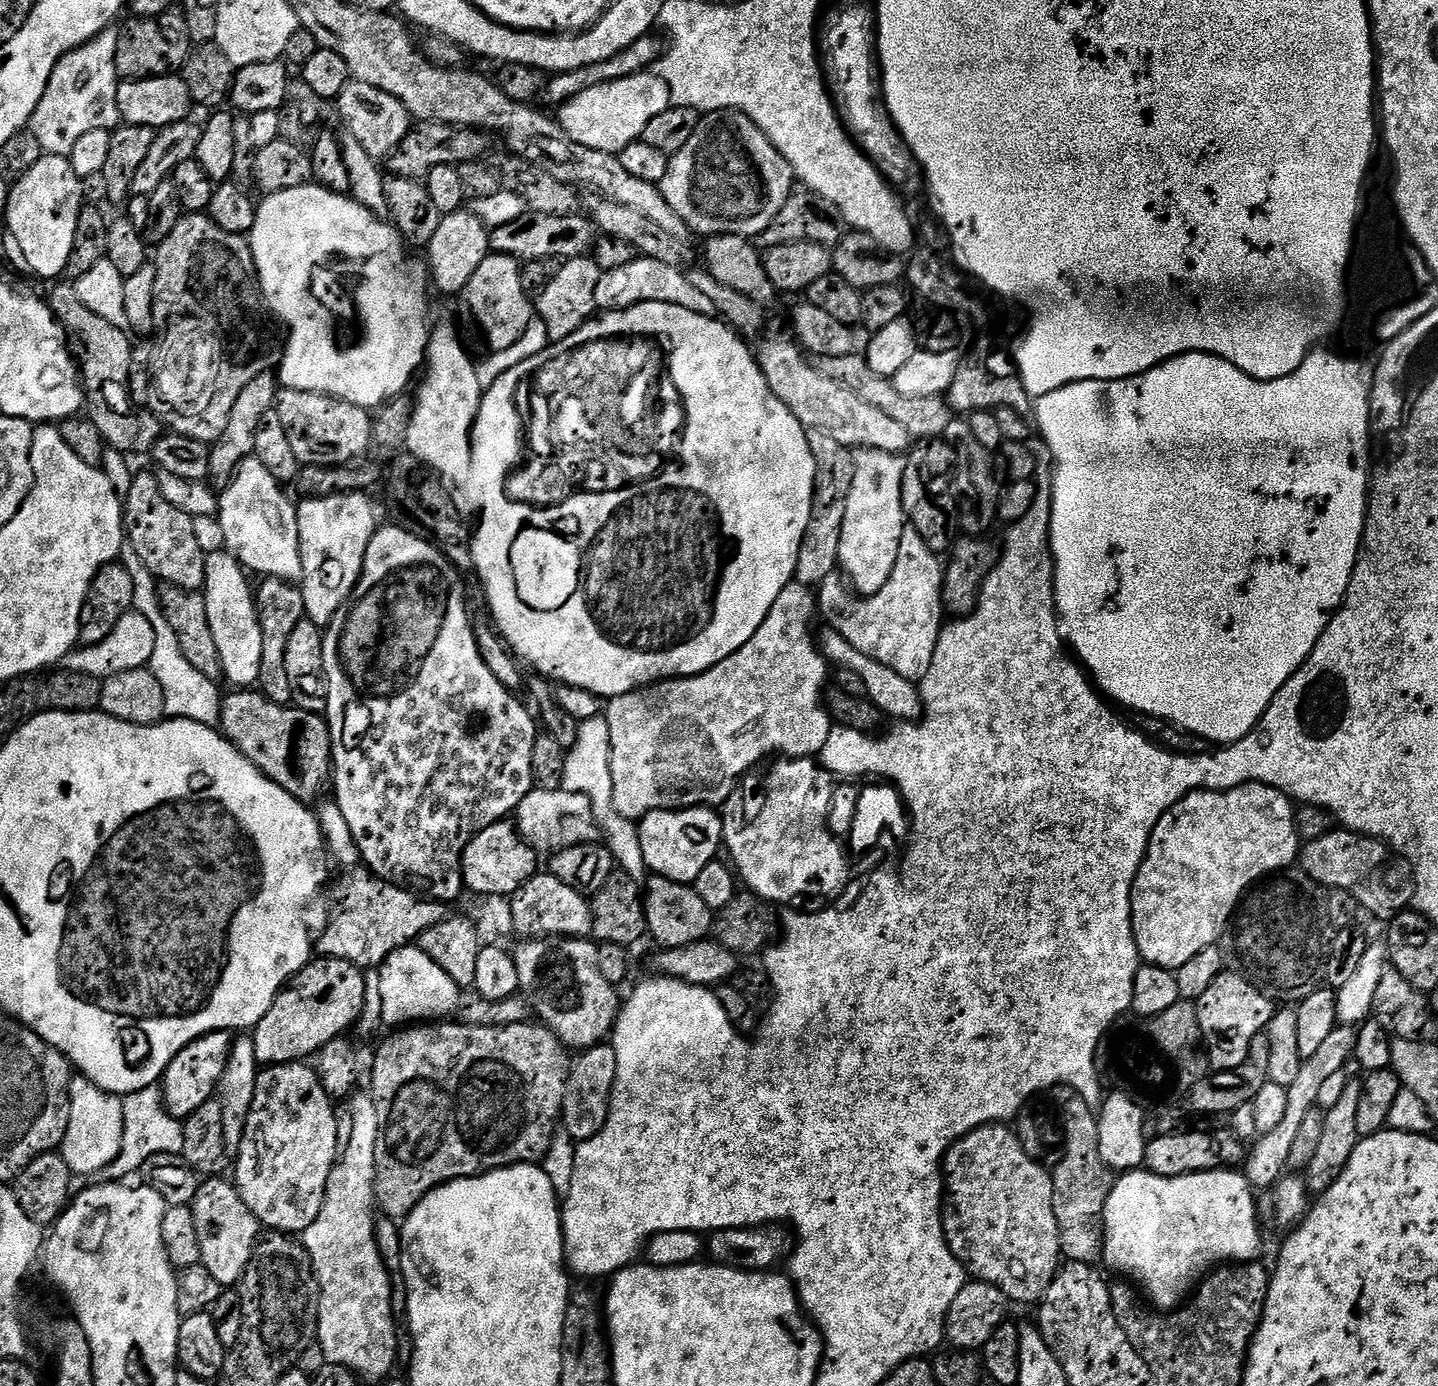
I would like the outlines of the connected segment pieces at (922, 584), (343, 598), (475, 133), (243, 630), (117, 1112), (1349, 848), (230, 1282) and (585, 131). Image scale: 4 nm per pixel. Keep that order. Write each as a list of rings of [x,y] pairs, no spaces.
[[[911,526],[905,527],[900,543],[898,562],[894,562],[894,574],[882,586],[882,590],[871,594],[857,594],[850,587],[847,579],[839,571],[830,574],[818,586],[818,612],[821,617],[828,619],[828,624],[853,648],[861,652],[873,664],[890,666],[902,678],[913,682],[921,682],[928,676],[932,663],[936,660],[936,647],[940,644],[940,623],[946,617],[944,607],[944,573],[942,560],[932,553],[933,545],[918,534],[918,530]]]
[[[359,491],[299,501],[296,517],[304,571],[304,610],[307,619],[321,626],[329,624],[336,611],[349,603],[364,570],[366,552],[378,527],[376,512],[366,497],[363,491]]]
[[[418,122],[399,144],[398,150],[388,157],[384,166],[389,175],[423,181],[436,166],[448,164],[459,166],[465,162],[479,161],[484,155],[487,157],[493,151],[492,141],[494,141],[493,137],[483,129]]]
[[[227,550],[220,552],[209,551],[204,557],[206,574],[202,595],[206,602],[206,618],[210,618],[210,634],[214,634],[214,644],[218,646],[218,654],[222,658],[224,667],[223,679],[229,680],[232,686],[252,686],[260,676],[260,667],[265,667],[266,661],[262,658],[262,626],[256,613],[256,597],[254,584],[251,584],[249,573],[243,564]]]
[[[76,1074],[66,1088],[68,1094],[68,1129],[64,1135],[62,1155],[73,1177],[103,1173],[120,1154],[124,1142],[124,1102],[121,1097],[103,1092],[94,1081]]]
[[[1333,830],[1322,838],[1307,841],[1298,857],[1298,864],[1321,889],[1348,889],[1356,896],[1365,913],[1373,912],[1384,922],[1405,911],[1409,907],[1408,899],[1414,893],[1412,870],[1407,863],[1397,859],[1381,840],[1362,836],[1359,832]]]
[[[208,1178],[203,1183],[196,1188],[194,1201],[196,1222],[202,1226],[202,1262],[221,1286],[236,1286],[257,1255],[256,1239],[262,1221],[242,1199],[235,1183],[227,1184],[224,1178]]]
[[[643,71],[630,78],[618,78],[618,82],[602,82],[602,86],[594,86],[578,94],[578,98],[559,105],[560,124],[569,132],[567,135],[571,143],[590,152],[602,150],[613,154],[637,143],[647,123],[657,118],[664,106],[662,102],[668,98],[667,91],[662,88],[656,90],[657,81],[648,79],[648,75],[647,71]]]

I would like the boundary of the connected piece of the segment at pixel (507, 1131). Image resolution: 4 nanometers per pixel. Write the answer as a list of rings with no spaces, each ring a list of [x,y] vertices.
[[[428,1022],[423,1026],[408,1026],[403,1030],[393,1031],[393,1036],[376,1052],[376,1073],[372,1076],[370,1093],[375,1100],[383,1128],[383,1156],[378,1166],[377,1179],[377,1201],[381,1211],[398,1209],[402,1204],[400,1196],[412,1196],[409,1205],[416,1207],[432,1188],[448,1184],[451,1180],[460,1180],[463,1176],[481,1176],[484,1172],[493,1172],[496,1168],[509,1168],[512,1164],[543,1161],[543,1156],[552,1148],[552,1139],[556,1136],[556,1123],[559,1120],[561,1123],[565,1115],[566,1101],[570,1095],[570,1056],[563,1042],[548,1027],[540,1022],[504,1024],[501,1028],[479,1028],[476,1024],[450,1023],[452,1022]]]

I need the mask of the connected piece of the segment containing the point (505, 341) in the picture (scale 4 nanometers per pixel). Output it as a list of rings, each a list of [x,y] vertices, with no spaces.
[[[490,254],[474,270],[474,278],[466,282],[464,291],[458,297],[460,316],[484,339],[489,353],[506,350],[514,346],[518,338],[527,331],[527,324],[534,317],[534,304],[524,293],[524,276],[520,273],[521,261],[512,256]]]

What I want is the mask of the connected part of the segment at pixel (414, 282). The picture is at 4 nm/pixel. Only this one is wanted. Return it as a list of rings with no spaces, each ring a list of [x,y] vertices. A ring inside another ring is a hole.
[[[311,184],[311,185],[308,185],[308,186],[306,186],[306,187],[295,187],[295,188],[293,188],[293,189],[291,189],[291,190],[282,190],[282,191],[281,191],[281,192],[273,192],[273,193],[271,193],[271,194],[268,194],[268,195],[265,195],[265,196],[264,196],[264,197],[263,197],[263,199],[264,199],[264,201],[263,201],[263,200],[262,200],[262,199],[261,199],[261,200],[260,200],[260,201],[259,201],[259,204],[258,204],[258,207],[257,207],[257,209],[256,209],[256,221],[255,221],[255,222],[254,222],[254,226],[253,226],[253,227],[252,227],[252,231],[251,231],[251,233],[250,233],[250,243],[251,243],[251,246],[252,246],[252,257],[253,257],[253,258],[254,258],[254,262],[255,262],[255,263],[256,263],[256,273],[258,273],[258,274],[259,274],[259,276],[260,276],[260,288],[261,288],[261,289],[262,289],[262,290],[263,290],[263,291],[264,291],[264,298],[265,298],[265,301],[266,301],[266,304],[267,304],[267,307],[268,307],[268,308],[269,308],[269,309],[270,309],[270,312],[271,312],[271,315],[272,315],[272,316],[273,316],[273,317],[276,317],[276,316],[278,316],[278,317],[279,317],[279,318],[280,318],[280,319],[281,319],[281,320],[282,320],[282,321],[283,321],[283,322],[284,322],[284,323],[286,323],[286,324],[284,324],[284,325],[286,325],[286,330],[287,330],[287,331],[288,331],[288,332],[289,332],[289,334],[291,334],[291,335],[292,335],[292,352],[288,352],[288,364],[279,364],[279,365],[278,365],[278,380],[279,380],[279,383],[280,383],[280,384],[281,384],[281,385],[283,385],[283,387],[285,387],[285,388],[293,388],[293,389],[294,389],[294,390],[306,390],[306,391],[307,391],[307,392],[322,392],[322,393],[324,393],[324,395],[326,395],[326,396],[337,396],[337,398],[338,398],[338,399],[340,399],[340,400],[345,400],[345,401],[346,401],[346,402],[350,402],[350,403],[351,403],[351,404],[362,404],[362,405],[365,405],[365,406],[373,406],[373,405],[372,405],[372,404],[376,404],[376,405],[375,405],[375,406],[383,406],[383,405],[385,405],[385,404],[387,404],[387,403],[388,403],[388,402],[389,402],[389,401],[392,401],[392,400],[393,400],[393,399],[395,399],[395,398],[396,398],[396,397],[397,397],[397,396],[399,396],[399,395],[401,395],[401,393],[403,393],[403,392],[404,392],[404,391],[405,391],[405,389],[407,389],[407,388],[404,388],[404,387],[406,387],[406,386],[407,386],[407,384],[408,384],[408,383],[410,383],[410,382],[411,382],[411,380],[412,380],[412,375],[414,375],[414,374],[415,374],[415,372],[416,372],[416,368],[417,368],[417,367],[418,367],[418,366],[419,366],[419,364],[420,364],[420,363],[422,363],[422,362],[423,362],[423,360],[426,360],[426,352],[425,352],[425,349],[424,349],[424,348],[423,348],[423,347],[420,347],[420,346],[418,346],[418,342],[417,342],[417,340],[416,340],[416,339],[414,339],[414,338],[413,338],[413,336],[393,336],[393,333],[394,333],[394,329],[396,329],[396,328],[400,328],[400,320],[395,320],[395,318],[394,318],[394,312],[395,312],[395,310],[396,310],[396,308],[398,308],[398,307],[400,307],[400,309],[402,309],[402,311],[404,311],[404,312],[416,312],[416,320],[430,320],[430,310],[428,310],[428,288],[429,288],[429,292],[430,292],[430,276],[429,276],[429,273],[428,273],[428,272],[427,272],[427,271],[425,271],[425,269],[424,269],[424,268],[423,268],[423,267],[421,267],[421,268],[422,268],[422,269],[420,269],[420,268],[416,268],[416,269],[414,269],[414,270],[413,270],[413,272],[411,272],[411,270],[410,270],[410,269],[408,269],[408,260],[407,260],[407,258],[406,258],[406,257],[404,257],[404,244],[403,244],[403,242],[402,242],[402,241],[400,241],[400,239],[402,239],[402,233],[401,233],[401,231],[400,231],[400,229],[399,229],[399,228],[397,228],[397,227],[395,227],[395,226],[393,226],[393,225],[392,225],[392,224],[391,224],[391,223],[389,223],[389,221],[388,221],[388,220],[387,220],[387,219],[384,219],[384,218],[381,218],[381,217],[380,217],[380,216],[379,216],[379,215],[377,215],[377,214],[376,214],[376,213],[375,213],[375,212],[372,212],[372,211],[371,211],[371,210],[370,210],[370,209],[368,209],[368,208],[367,208],[367,207],[366,207],[366,206],[364,206],[364,205],[362,205],[362,204],[360,204],[360,203],[359,203],[359,202],[357,202],[357,201],[356,201],[356,199],[353,199],[353,198],[352,198],[352,196],[351,196],[351,195],[348,195],[348,194],[343,194],[343,193],[339,193],[339,192],[334,192],[334,191],[330,191],[330,190],[326,190],[326,189],[325,189],[325,188],[324,188],[324,187],[322,187],[322,186],[320,186],[320,185],[317,185],[317,184]],[[356,288],[357,288],[357,290],[358,290],[358,291],[360,291],[360,292],[364,292],[364,296],[365,296],[365,298],[366,298],[366,299],[368,299],[368,300],[380,300],[380,314],[370,314],[370,315],[368,315],[368,316],[366,316],[366,317],[364,317],[364,318],[363,318],[363,316],[364,316],[364,296],[363,296],[363,294],[362,294],[362,293],[360,293],[360,292],[356,292]],[[308,296],[312,296],[312,304],[320,304],[320,312],[328,312],[328,304],[336,304],[336,312],[328,312],[328,320],[336,320],[336,319],[337,319],[337,318],[338,318],[338,317],[340,317],[340,316],[341,316],[341,317],[342,317],[342,319],[343,319],[343,320],[344,320],[344,324],[352,324],[352,330],[354,330],[354,332],[356,332],[356,334],[352,334],[352,336],[348,336],[348,333],[347,333],[347,332],[348,332],[348,328],[344,328],[344,329],[342,329],[342,330],[336,330],[336,328],[334,328],[334,326],[330,326],[330,324],[328,324],[328,322],[326,322],[326,320],[324,320],[324,316],[320,316],[320,312],[318,312],[318,314],[312,314],[312,312],[310,312],[310,310],[306,310],[306,304],[308,304]]]

